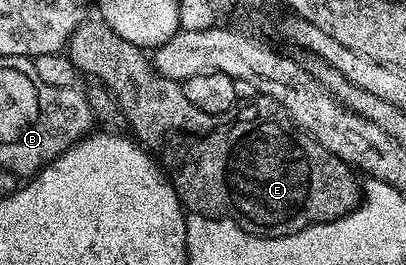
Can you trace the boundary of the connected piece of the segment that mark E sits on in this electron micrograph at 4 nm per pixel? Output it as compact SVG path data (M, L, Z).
M86 18L79 29L75 29L67 44L67 54L82 76L90 75L103 86L109 87L105 89L115 100L115 107L117 103L118 109L129 122L128 130L142 144L153 143L152 150L160 166L177 190L182 204L190 212L230 219L247 233L274 239L316 223L337 219L357 206L359 183L357 187L354 170L342 159L323 149L319 141L315 141L296 125L284 127L273 119L245 119L233 127L234 116L228 114L216 120L217 127L201 135L203 116L199 109L195 109L195 105L191 105L191 101L187 101L181 92L181 83L154 71L150 60L146 56L144 59L141 56L144 54L135 45L131 45L131 41L123 41L123 37L119 37L119 33L115 33L100 18Z

